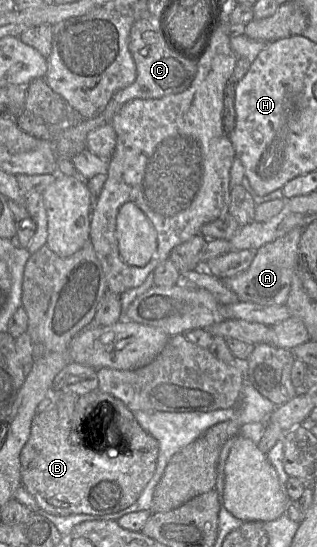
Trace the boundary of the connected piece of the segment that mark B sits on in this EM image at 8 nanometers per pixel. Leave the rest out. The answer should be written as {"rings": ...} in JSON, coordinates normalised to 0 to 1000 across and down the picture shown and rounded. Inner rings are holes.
{"rings":[[[312,711],[293,713],[271,718],[189,718],[170,722],[167,739],[129,755],[114,755],[104,764],[98,777],[95,797],[73,815],[63,830],[63,865],[66,865],[66,887],[104,907],[114,914],[120,927],[170,941],[215,943],[230,940],[284,940],[284,941],[331,941],[347,938],[375,936],[410,923],[416,923],[442,907],[445,899],[454,896],[464,883],[479,874],[492,852],[495,837],[502,830],[502,810],[498,806],[464,788],[451,784],[432,766],[423,764],[420,753],[375,729],[363,728],[344,718],[331,718]],[[306,742],[303,751],[319,761],[325,753],[334,753],[331,766],[338,761],[353,762],[341,782],[350,784],[353,793],[366,788],[366,797],[344,804],[341,821],[328,821],[328,826],[306,828],[290,823],[278,823],[256,815],[252,810],[252,792],[256,784],[268,777],[268,770],[278,770],[278,755]]]}

